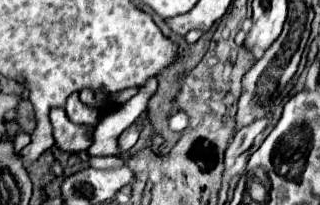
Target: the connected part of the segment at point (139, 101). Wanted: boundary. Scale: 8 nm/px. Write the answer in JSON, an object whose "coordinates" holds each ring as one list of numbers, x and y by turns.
{"coordinates":[[149,81,135,97,133,101,129,101,127,105,123,105,121,109,117,109,115,113,109,113,107,117,103,117,93,133,93,143,87,149,89,157,121,157,121,159,129,159,127,153,121,153,117,147,117,137,131,125,135,123,135,119,145,111,145,105,149,101,149,97,157,91,157,81]]}

